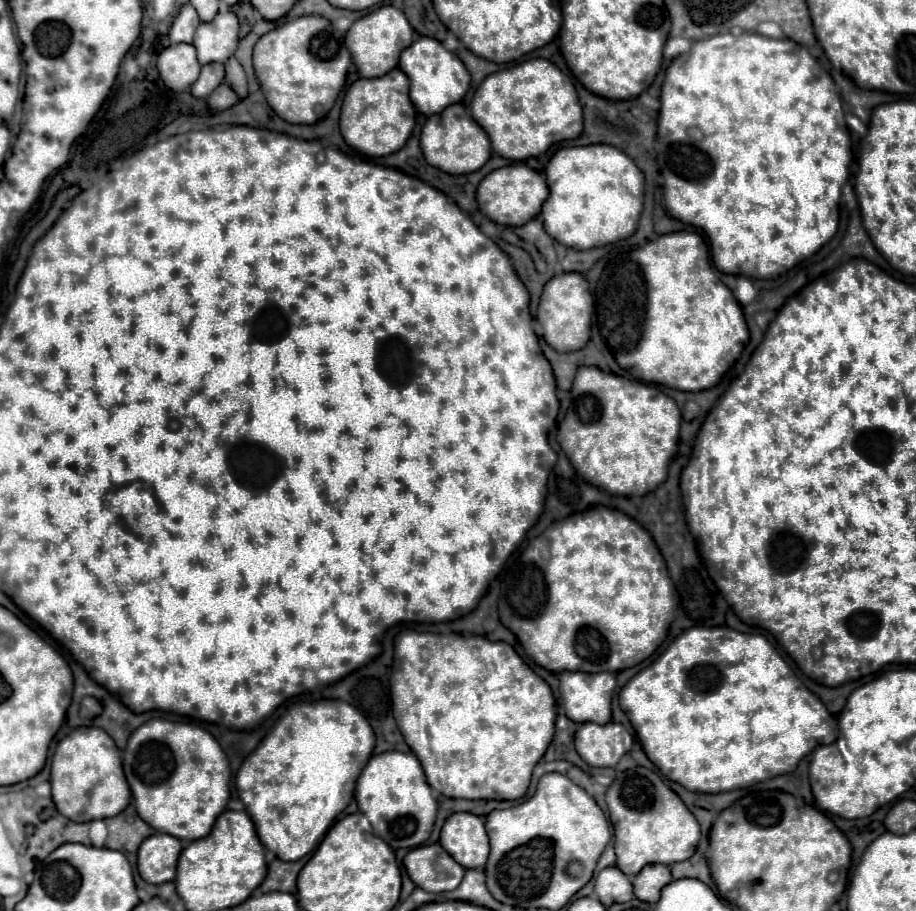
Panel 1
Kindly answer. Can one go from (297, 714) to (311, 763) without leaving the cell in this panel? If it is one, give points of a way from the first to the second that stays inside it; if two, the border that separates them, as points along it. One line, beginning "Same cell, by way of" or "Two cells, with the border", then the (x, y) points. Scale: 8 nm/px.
Same cell, by way of (299, 739)

